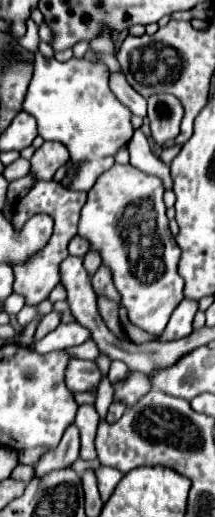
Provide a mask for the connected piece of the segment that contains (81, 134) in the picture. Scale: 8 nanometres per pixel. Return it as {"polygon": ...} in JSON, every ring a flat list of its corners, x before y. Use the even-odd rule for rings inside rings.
{"polygon":[[25,20,27,32,17,40,21,48,33,52,35,72,23,102,23,110,33,114,43,140,57,140,69,150,71,162,89,162,95,158,113,156,123,148,131,136,131,110,123,106,109,88,109,68,91,58,71,58,59,62,39,52,37,24]]}

